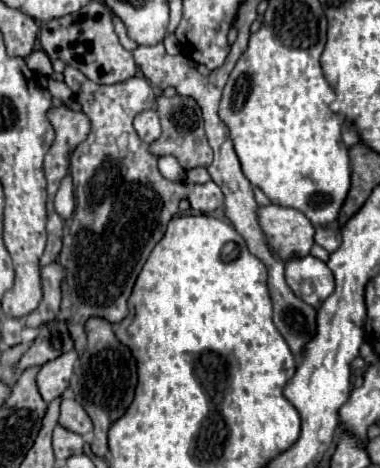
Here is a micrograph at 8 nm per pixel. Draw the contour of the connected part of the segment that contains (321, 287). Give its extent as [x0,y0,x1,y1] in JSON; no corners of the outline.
[284,256,334,308]

